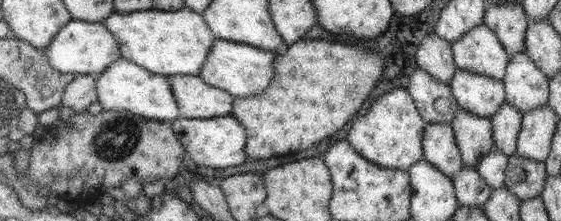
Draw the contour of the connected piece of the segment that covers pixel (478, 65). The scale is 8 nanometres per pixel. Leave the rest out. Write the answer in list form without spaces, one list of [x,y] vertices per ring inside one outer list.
[[[485,22],[453,40],[452,51],[456,68],[503,81],[510,57],[497,34]]]

